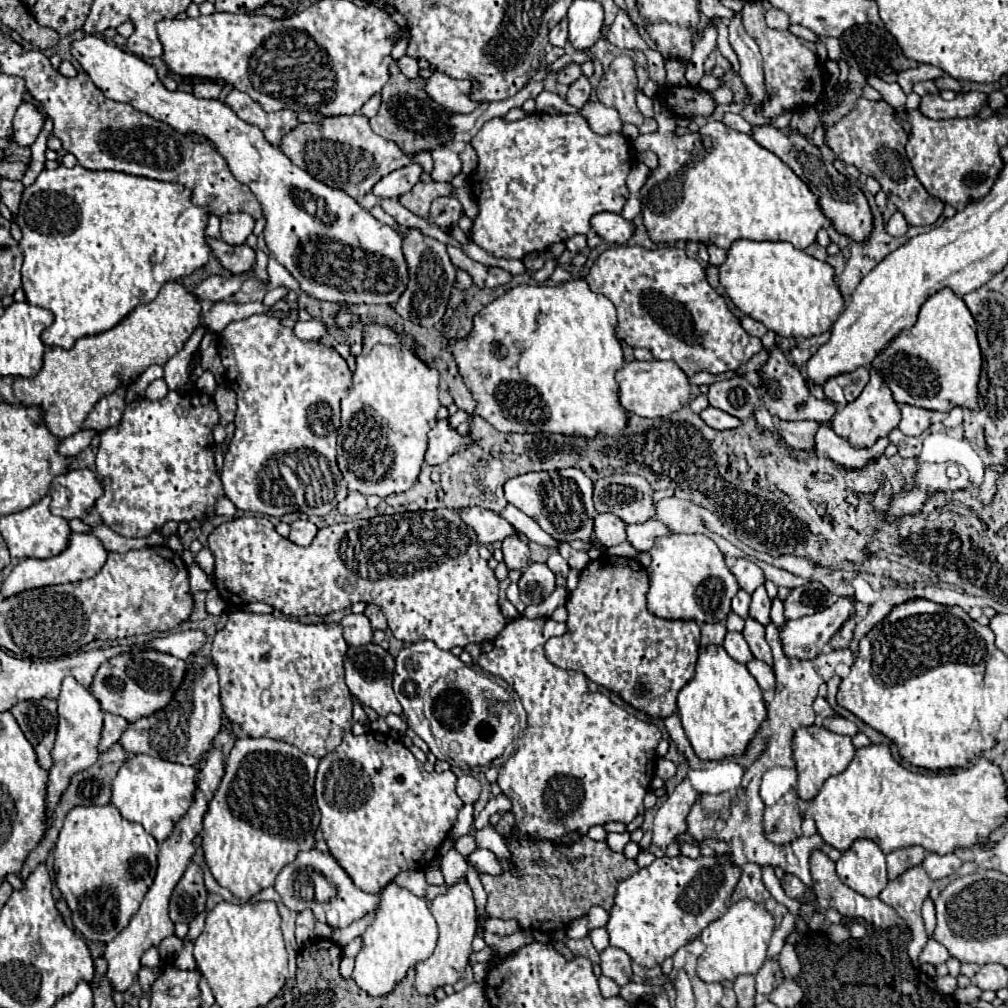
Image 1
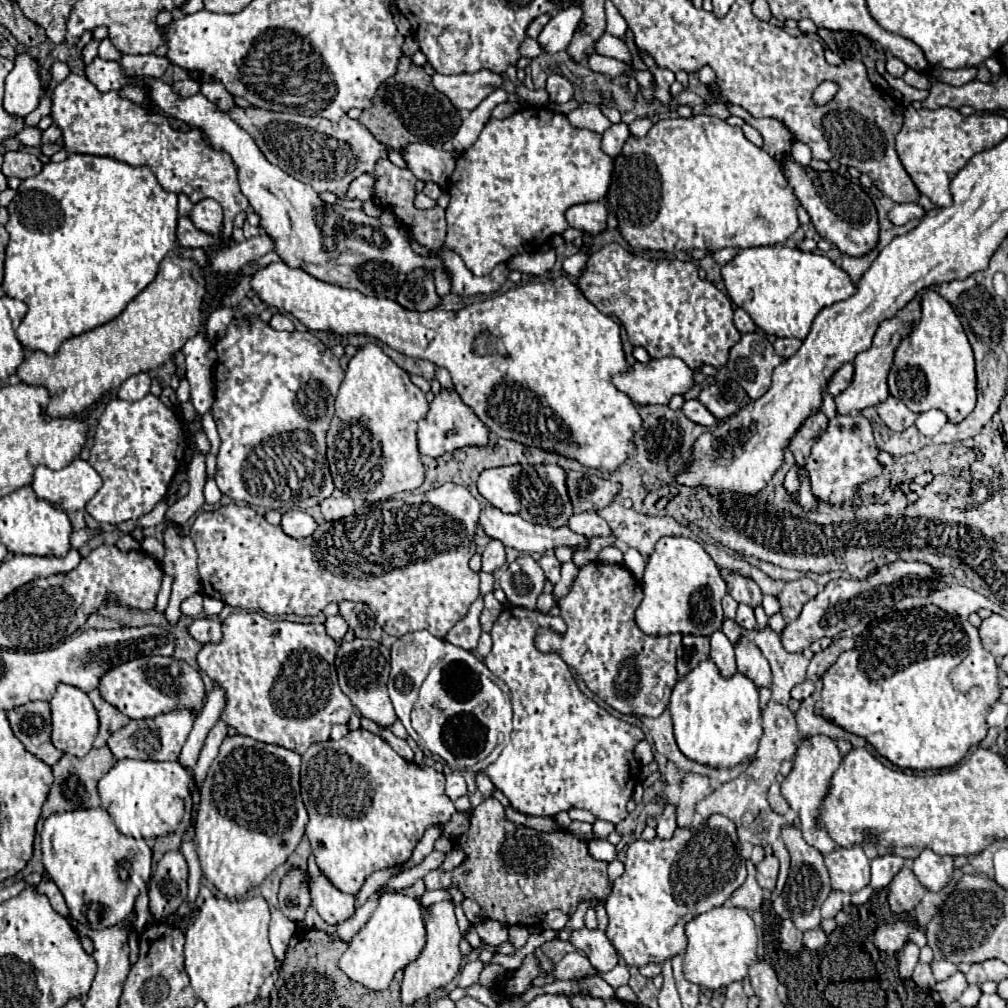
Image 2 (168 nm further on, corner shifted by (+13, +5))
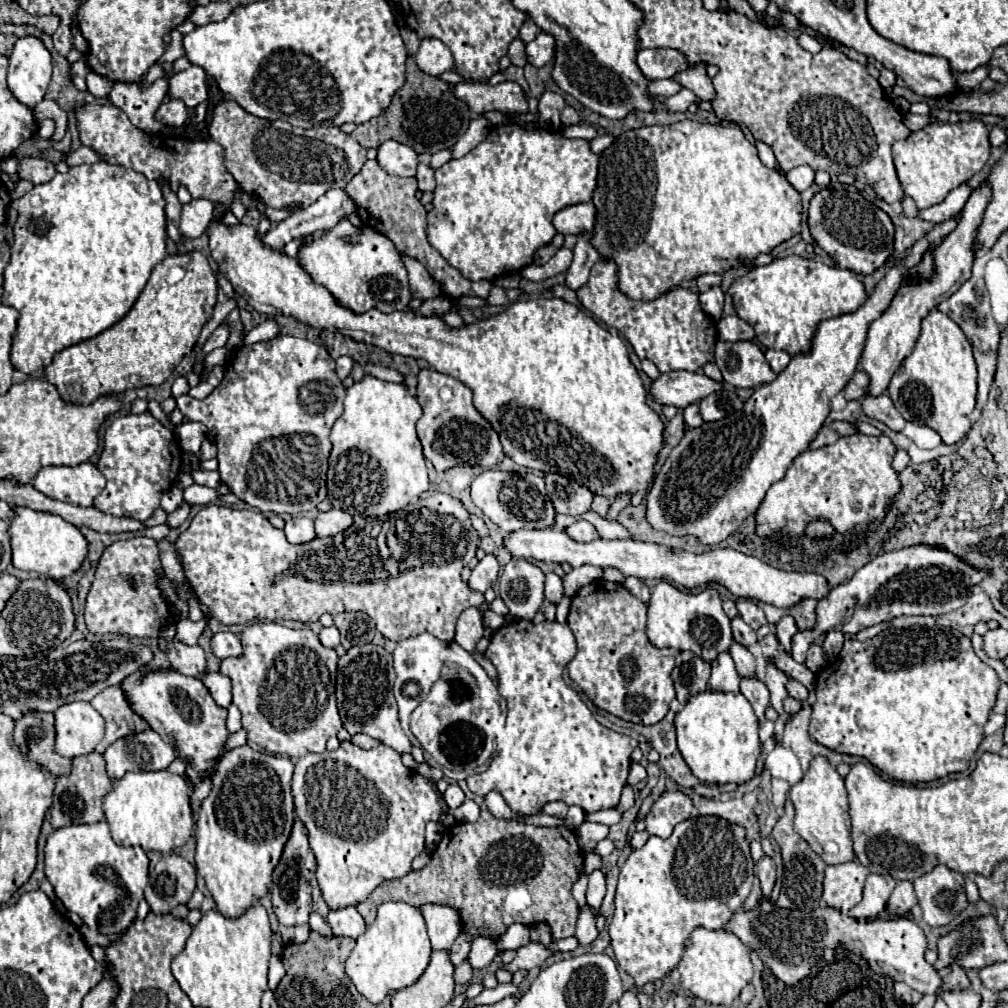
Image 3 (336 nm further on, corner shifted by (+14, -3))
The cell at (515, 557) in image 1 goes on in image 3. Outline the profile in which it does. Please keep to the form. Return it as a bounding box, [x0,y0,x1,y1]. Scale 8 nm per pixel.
[468,554,500,592]

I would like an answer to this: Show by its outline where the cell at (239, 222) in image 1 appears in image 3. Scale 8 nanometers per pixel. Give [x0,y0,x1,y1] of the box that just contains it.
[180,200,214,238]

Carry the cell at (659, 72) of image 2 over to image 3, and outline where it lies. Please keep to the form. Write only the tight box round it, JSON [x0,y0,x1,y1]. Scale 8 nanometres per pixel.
[672,66,716,102]

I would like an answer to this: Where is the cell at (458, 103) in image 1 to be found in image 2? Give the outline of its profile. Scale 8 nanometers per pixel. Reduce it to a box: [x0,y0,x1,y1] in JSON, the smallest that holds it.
[433,70,503,110]

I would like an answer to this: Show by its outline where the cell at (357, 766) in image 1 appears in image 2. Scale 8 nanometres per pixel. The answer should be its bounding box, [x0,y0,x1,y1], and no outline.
[301,728,455,894]

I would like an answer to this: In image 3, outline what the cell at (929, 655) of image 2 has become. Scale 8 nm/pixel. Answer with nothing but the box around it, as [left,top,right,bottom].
[810,626,1000,784]

